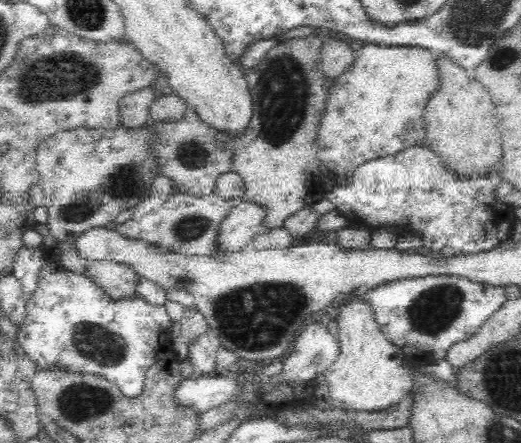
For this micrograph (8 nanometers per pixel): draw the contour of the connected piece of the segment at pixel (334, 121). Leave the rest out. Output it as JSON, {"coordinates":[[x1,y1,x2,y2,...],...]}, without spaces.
{"coordinates":[[367,44,355,52,352,65,326,87,326,105,317,142,318,158,329,172,335,172,337,184,349,182,355,169,365,162,397,154,407,147,425,144,422,116,430,94,438,87,435,53,407,46,385,47]]}

